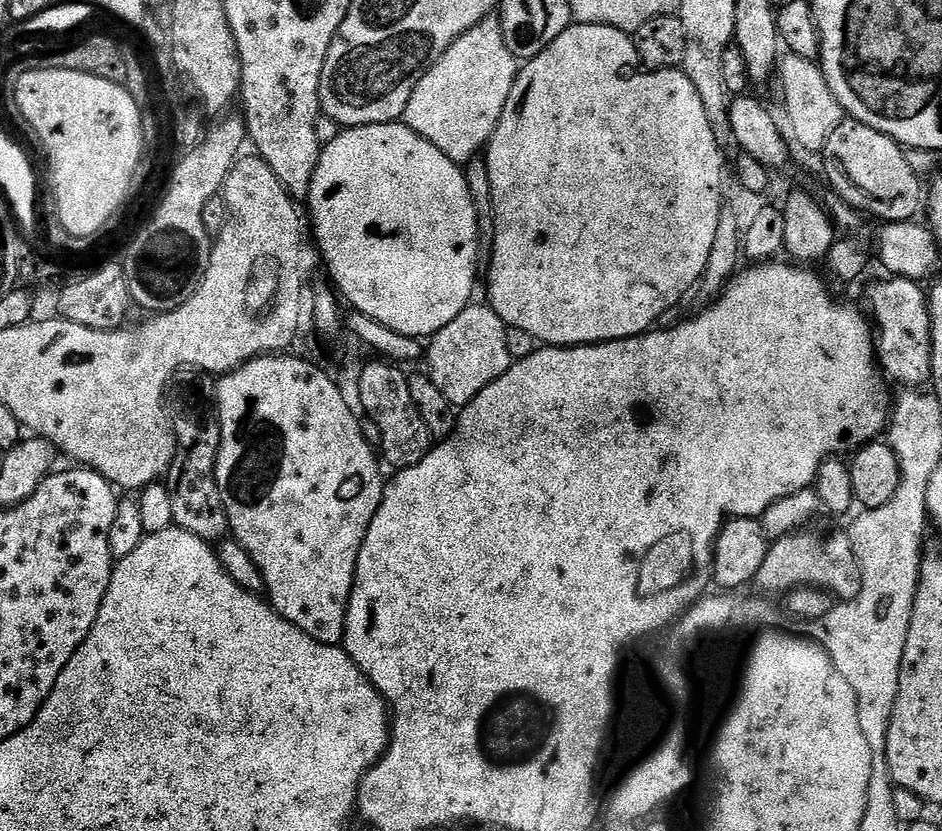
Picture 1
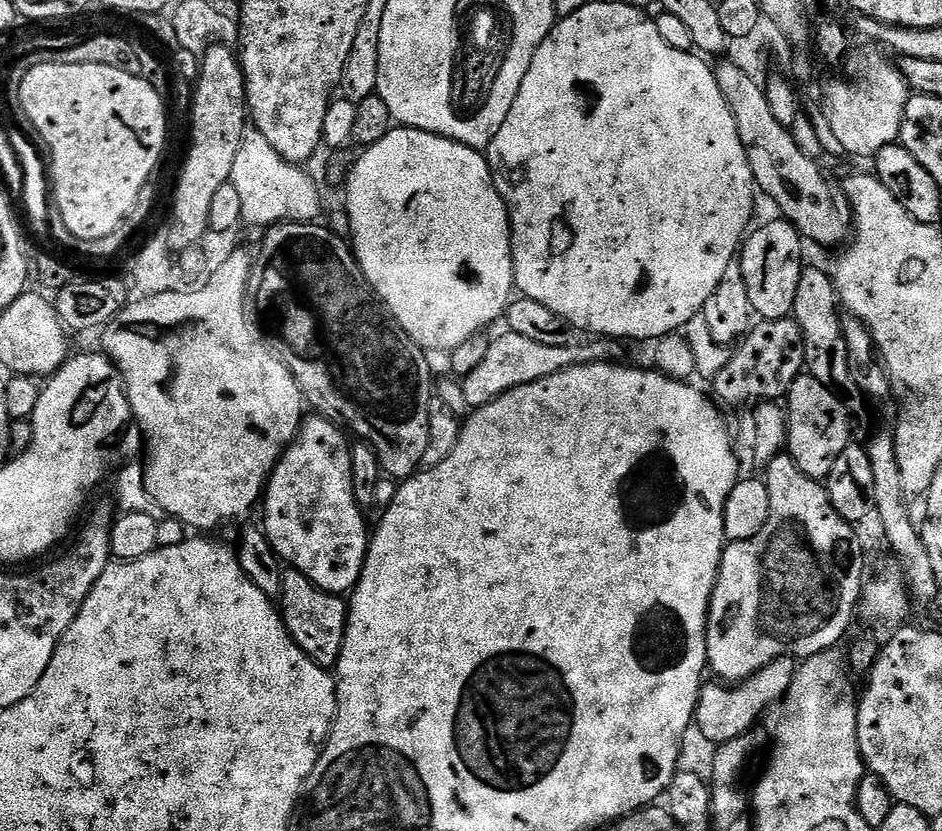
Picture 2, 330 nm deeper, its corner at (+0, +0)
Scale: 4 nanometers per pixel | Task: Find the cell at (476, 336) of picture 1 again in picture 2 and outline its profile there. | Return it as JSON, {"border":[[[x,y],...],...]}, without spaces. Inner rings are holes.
{"border":[[[509,330],[502,331],[500,337],[489,339],[486,358],[482,358],[470,374],[463,377],[461,388],[469,409],[475,410],[486,406],[494,398],[514,390],[518,386],[526,386],[530,382],[538,382],[550,374],[558,374],[564,368],[572,368],[576,364],[604,362],[609,359],[609,345],[604,342],[588,342],[581,348],[573,346],[544,346],[529,338],[524,338]]]}

